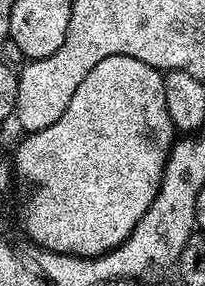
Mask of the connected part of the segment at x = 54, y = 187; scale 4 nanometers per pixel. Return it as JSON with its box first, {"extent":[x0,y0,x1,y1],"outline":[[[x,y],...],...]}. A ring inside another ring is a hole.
{"extent":[16,55,174,257],"outline":[[[111,55],[106,57],[106,61],[98,61],[86,77],[82,77],[82,85],[78,85],[78,90],[74,92],[74,97],[70,97],[70,105],[66,105],[66,113],[54,121],[54,125],[46,125],[46,129],[25,134],[25,139],[16,147],[16,171],[28,183],[36,183],[32,195],[24,203],[24,231],[37,243],[37,248],[45,251],[57,251],[63,255],[81,255],[82,257],[94,257],[95,255],[105,255],[112,251],[142,221],[142,213],[150,209],[154,197],[158,197],[160,182],[166,169],[168,155],[172,151],[174,142],[174,128],[171,123],[170,113],[166,113],[166,93],[164,92],[164,77],[155,67],[146,65],[134,57],[125,55]]]}

